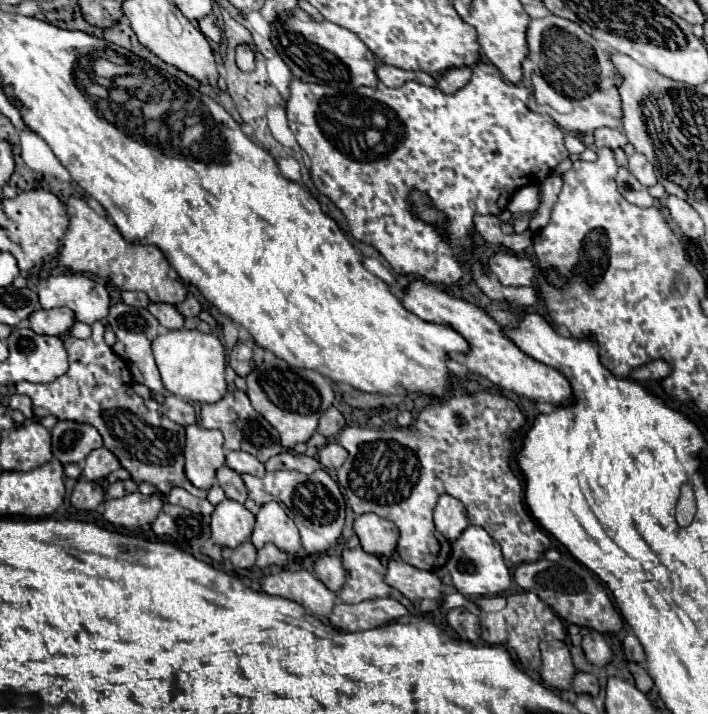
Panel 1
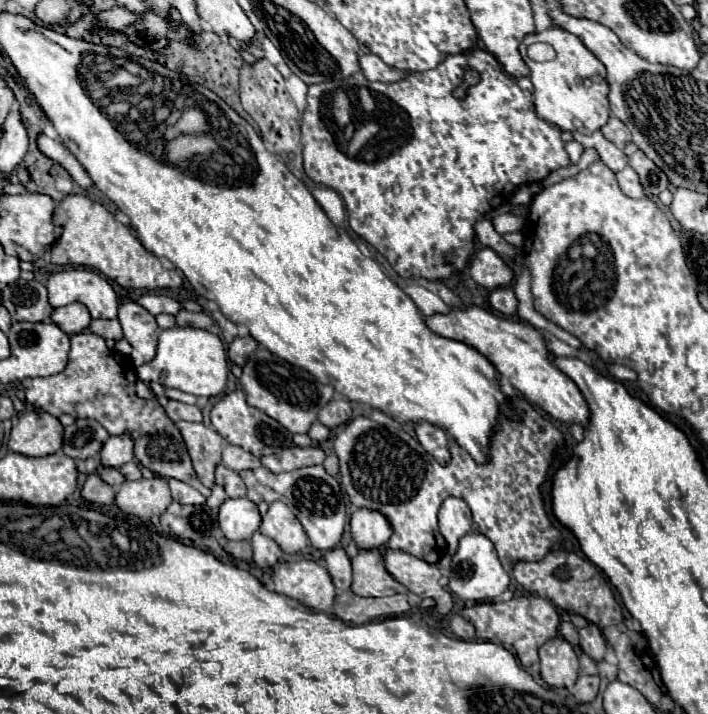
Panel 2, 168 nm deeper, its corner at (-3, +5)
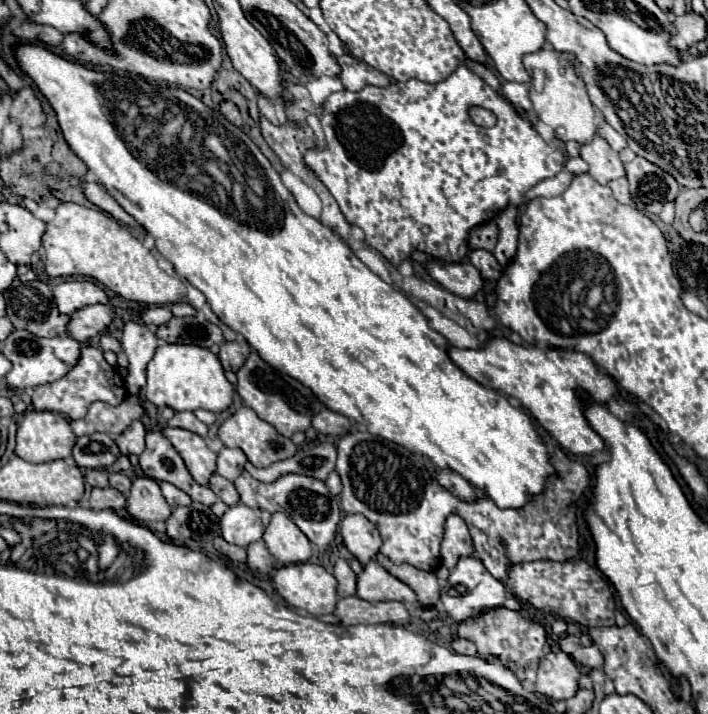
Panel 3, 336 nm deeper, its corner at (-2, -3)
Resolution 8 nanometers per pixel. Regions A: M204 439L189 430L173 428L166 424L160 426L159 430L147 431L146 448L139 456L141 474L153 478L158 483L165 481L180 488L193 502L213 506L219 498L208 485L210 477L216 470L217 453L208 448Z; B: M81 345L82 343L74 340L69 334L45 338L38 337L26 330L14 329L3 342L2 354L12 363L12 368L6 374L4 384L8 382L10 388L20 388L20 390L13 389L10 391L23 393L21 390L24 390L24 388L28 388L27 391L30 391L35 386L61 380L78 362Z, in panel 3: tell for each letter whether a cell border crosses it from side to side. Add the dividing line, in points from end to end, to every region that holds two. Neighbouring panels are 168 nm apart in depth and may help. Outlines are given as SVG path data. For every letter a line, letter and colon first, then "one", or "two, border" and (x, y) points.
A: two, border (159, 430), (179, 455), (187, 471), (199, 483), (207, 486)
B: one

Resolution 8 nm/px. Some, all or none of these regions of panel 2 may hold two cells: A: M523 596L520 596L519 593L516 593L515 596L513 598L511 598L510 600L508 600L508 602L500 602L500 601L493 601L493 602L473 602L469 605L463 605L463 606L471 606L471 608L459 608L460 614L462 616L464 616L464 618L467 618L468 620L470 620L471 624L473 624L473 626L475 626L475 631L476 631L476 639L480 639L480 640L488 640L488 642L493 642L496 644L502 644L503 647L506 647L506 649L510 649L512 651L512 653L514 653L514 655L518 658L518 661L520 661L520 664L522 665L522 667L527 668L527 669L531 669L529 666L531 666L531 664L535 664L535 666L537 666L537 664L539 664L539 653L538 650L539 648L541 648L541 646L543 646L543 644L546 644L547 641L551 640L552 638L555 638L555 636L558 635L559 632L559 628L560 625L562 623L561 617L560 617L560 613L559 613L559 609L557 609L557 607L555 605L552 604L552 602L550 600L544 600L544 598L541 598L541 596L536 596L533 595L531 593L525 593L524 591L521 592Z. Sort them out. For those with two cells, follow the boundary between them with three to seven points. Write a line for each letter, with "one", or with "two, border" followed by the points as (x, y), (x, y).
A: one

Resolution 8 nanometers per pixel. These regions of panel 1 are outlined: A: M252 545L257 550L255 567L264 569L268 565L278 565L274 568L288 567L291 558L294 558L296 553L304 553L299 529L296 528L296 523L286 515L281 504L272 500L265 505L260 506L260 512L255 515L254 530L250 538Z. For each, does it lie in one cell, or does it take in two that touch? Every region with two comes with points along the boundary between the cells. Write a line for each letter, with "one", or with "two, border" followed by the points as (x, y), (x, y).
A: two, border (257, 550), (266, 542), (272, 542), (291, 557)

